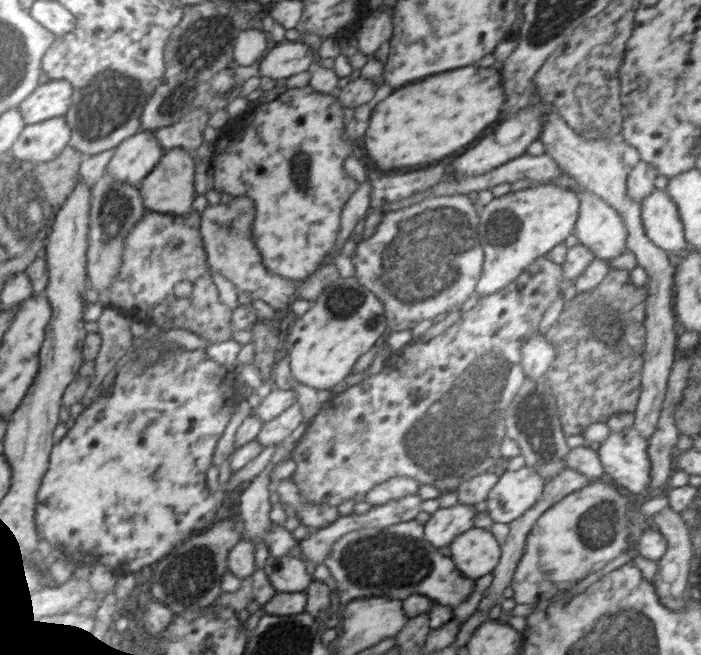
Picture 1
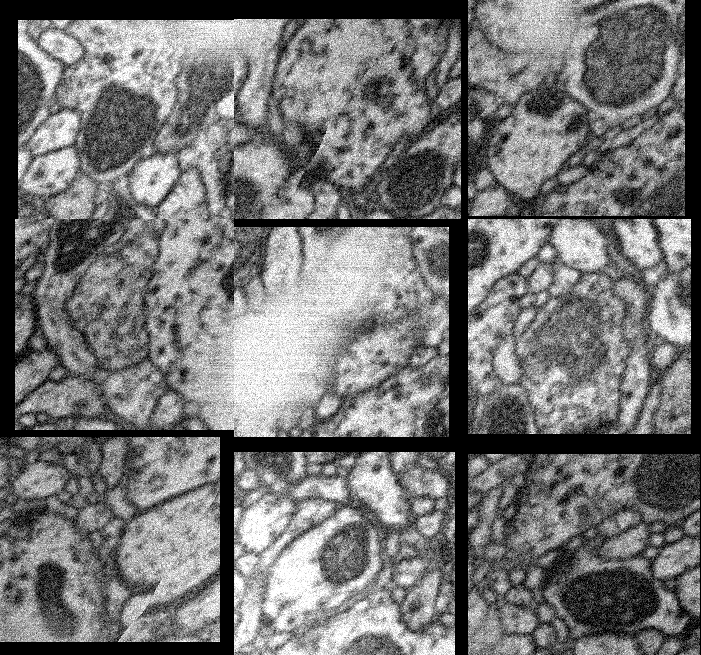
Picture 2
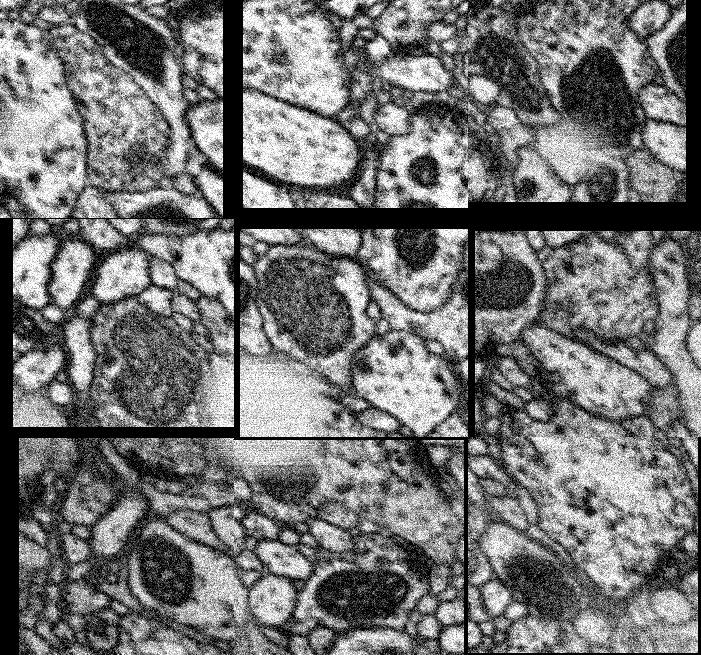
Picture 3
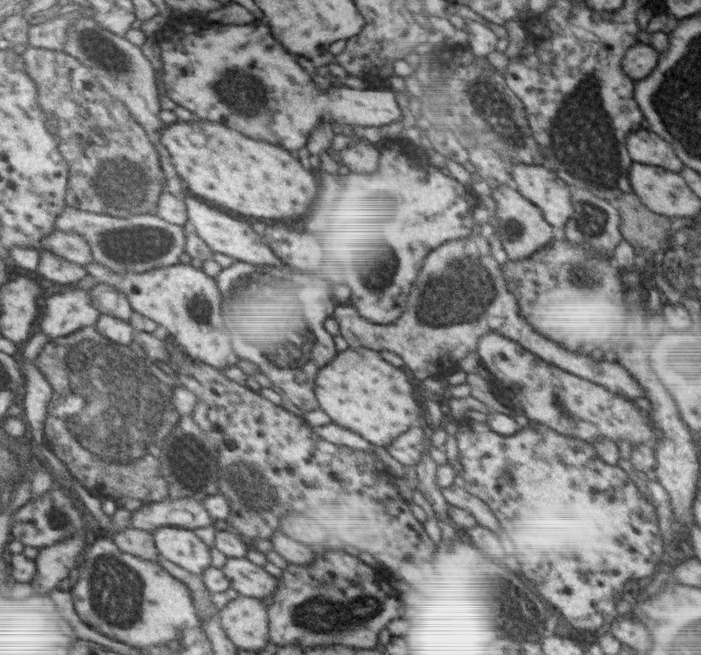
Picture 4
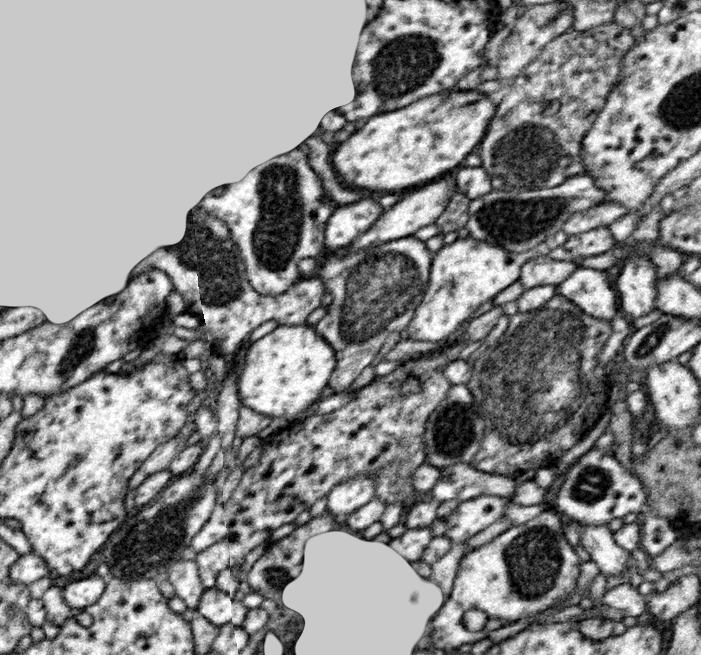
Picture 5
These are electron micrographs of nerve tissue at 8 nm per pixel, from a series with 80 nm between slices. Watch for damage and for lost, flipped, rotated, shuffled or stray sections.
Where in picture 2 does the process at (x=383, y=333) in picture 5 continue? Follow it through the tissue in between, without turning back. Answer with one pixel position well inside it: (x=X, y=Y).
(x=621, y=59)

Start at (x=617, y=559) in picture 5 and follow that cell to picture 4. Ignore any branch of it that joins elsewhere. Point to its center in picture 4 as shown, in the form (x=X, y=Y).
(x=55, y=564)

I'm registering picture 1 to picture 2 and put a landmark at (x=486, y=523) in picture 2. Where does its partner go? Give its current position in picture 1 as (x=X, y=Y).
(x=263, y=479)

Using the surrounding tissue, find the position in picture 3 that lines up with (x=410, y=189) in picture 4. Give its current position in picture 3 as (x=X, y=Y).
(x=448, y=152)

